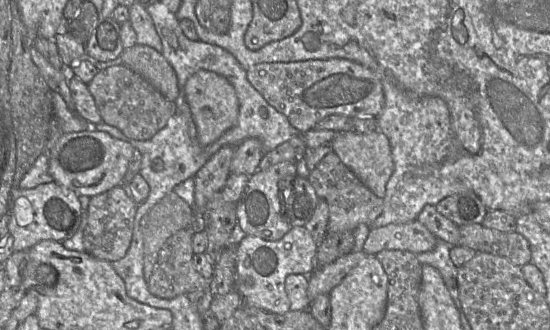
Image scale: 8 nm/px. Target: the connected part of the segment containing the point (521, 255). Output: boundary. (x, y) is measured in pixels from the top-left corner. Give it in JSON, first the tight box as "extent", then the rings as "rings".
{"extent":[459,223,531,267],"rings":[[[481,223],[462,225],[459,230],[459,246],[506,258],[519,267],[531,262],[529,242],[516,231],[502,232],[486,228]]]}

